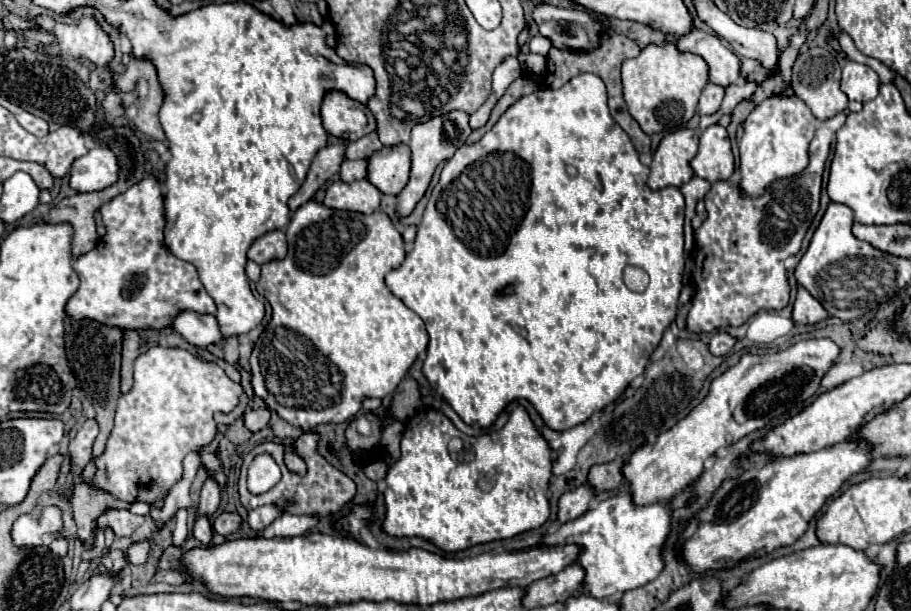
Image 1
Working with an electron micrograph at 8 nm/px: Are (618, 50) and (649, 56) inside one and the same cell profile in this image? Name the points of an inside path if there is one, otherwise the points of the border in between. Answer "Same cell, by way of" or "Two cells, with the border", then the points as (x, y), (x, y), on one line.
Two cells, with the border (641, 50), (637, 57), (626, 59), (622, 63), (623, 98), (630, 115), (638, 122), (642, 131), (650, 136)

